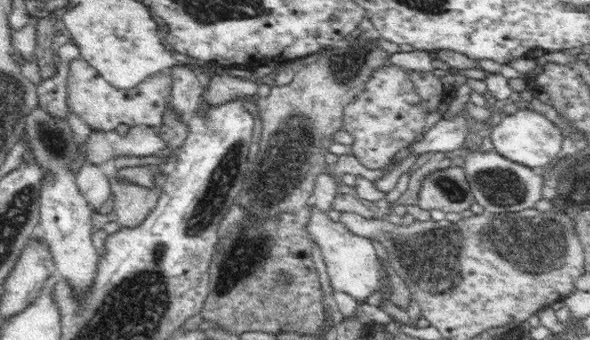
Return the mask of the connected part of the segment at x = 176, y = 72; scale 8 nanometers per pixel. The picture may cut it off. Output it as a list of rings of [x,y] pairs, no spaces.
[[[178,64],[167,70],[172,78],[170,106],[181,118],[188,118],[200,110],[202,103],[201,82],[191,66]]]

